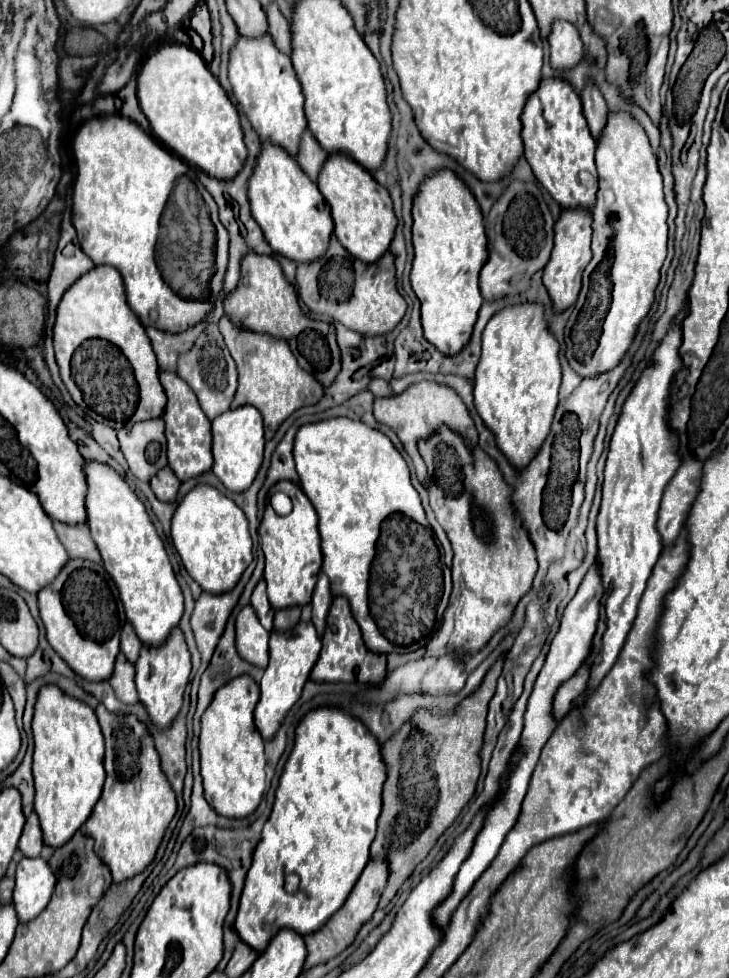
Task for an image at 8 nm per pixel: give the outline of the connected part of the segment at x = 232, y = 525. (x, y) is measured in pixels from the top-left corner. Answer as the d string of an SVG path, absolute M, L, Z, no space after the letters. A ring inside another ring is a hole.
M209 485L195 487L179 501L171 523L171 537L187 573L203 591L213 595L231 591L253 561L253 539L245 513L229 497Z

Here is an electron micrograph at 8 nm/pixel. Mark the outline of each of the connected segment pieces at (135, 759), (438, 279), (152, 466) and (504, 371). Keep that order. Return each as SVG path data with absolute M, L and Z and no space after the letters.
M99 703L95 713L107 747L107 781L91 817L83 823L81 833L95 839L95 853L111 869L113 883L123 883L143 873L155 859L165 831L175 817L177 803L171 785L159 767L159 755L147 727L137 721L135 715L109 713L103 703Z
M437 171L437 175L431 175L421 185L421 191L413 205L413 245L415 245L415 259L411 269L411 287L421 301L423 333L437 351L453 357L469 345L479 309L483 305L479 289L479 273L487 259L487 239L485 239L483 215L473 193L451 171Z
M143 421L133 427L123 427L119 433L121 451L129 463L129 471L149 483L163 467L167 467L167 439L165 439L165 423Z
M517 305L499 311L483 331L483 353L475 379L475 407L495 435L499 451L511 467L523 471L551 433L561 385L559 343L547 331L539 305Z

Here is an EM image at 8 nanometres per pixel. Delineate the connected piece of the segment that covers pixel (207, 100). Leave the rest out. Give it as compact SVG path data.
M163 45L145 61L137 79L137 97L153 135L177 157L219 181L233 181L241 173L247 147L239 113L195 51L183 45Z

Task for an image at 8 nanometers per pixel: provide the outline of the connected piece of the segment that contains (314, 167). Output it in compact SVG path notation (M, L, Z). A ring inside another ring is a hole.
M307 131L303 135L303 141L301 141L301 155L297 157L297 163L301 165L301 169L309 175L309 179L313 183L319 181L319 173L321 173L325 161L327 161L327 153L313 139L313 135Z

